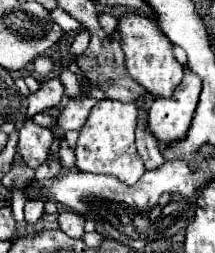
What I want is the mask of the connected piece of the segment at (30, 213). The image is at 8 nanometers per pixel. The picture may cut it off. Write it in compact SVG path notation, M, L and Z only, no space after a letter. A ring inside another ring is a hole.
M28 200L26 206L24 206L24 218L26 218L26 222L38 222L42 212L44 212L44 202Z

